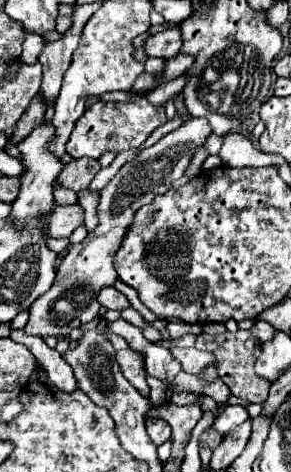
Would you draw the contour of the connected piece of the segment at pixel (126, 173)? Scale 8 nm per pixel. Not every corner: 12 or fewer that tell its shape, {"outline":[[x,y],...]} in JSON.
{"outline":[[206,118],[126,162],[100,192],[100,224],[70,246],[26,334],[98,318],[134,212],[166,194],[212,132]]}

